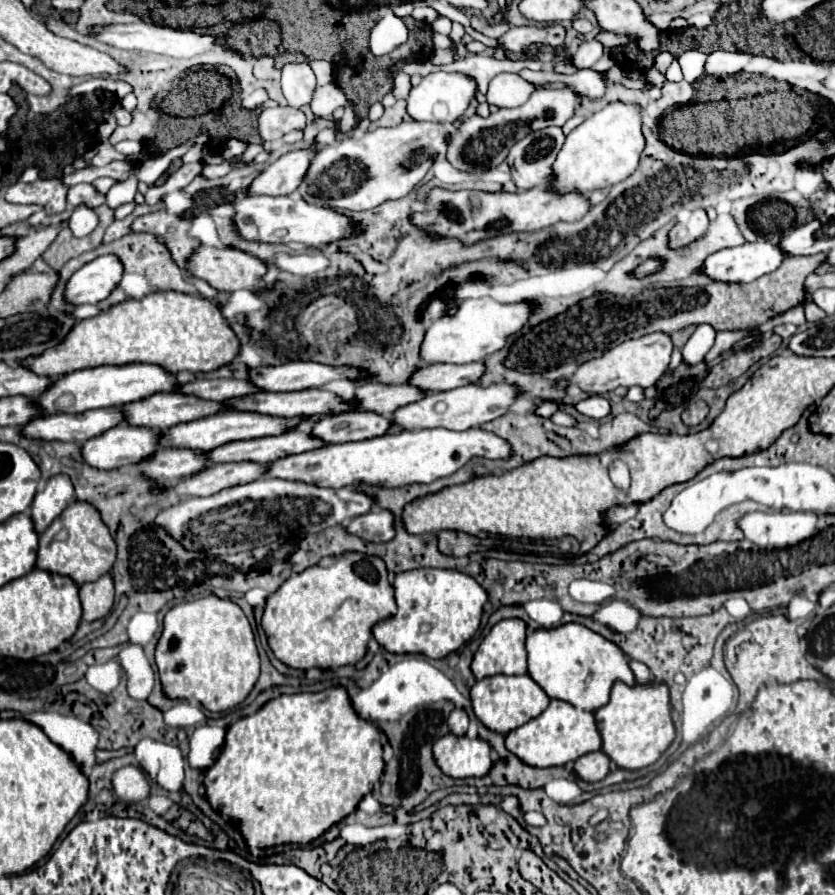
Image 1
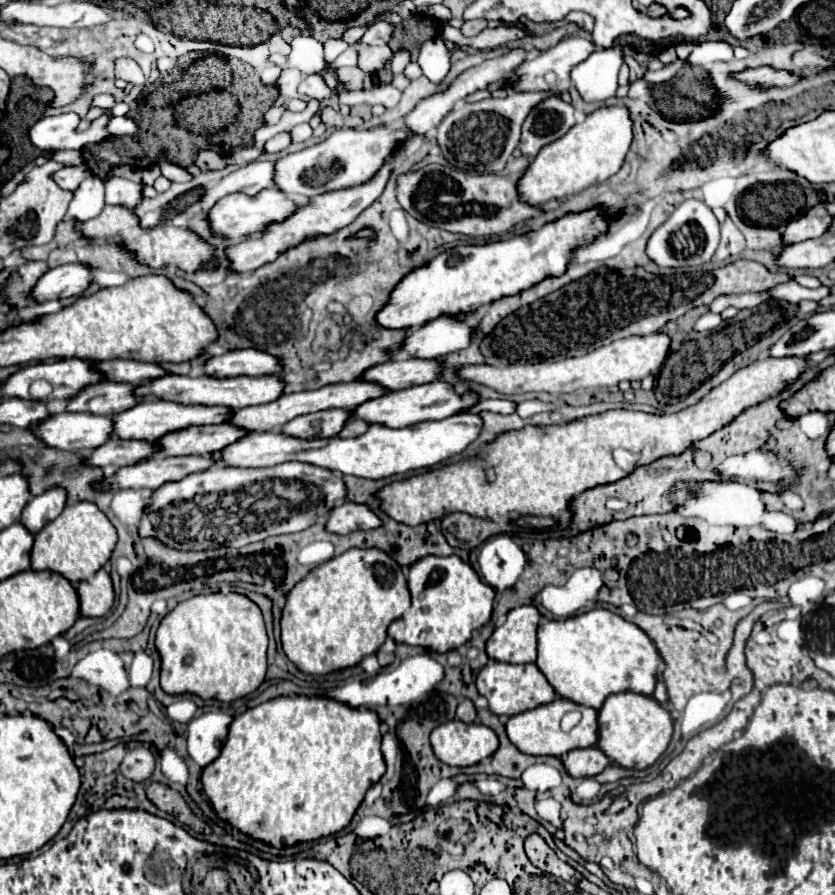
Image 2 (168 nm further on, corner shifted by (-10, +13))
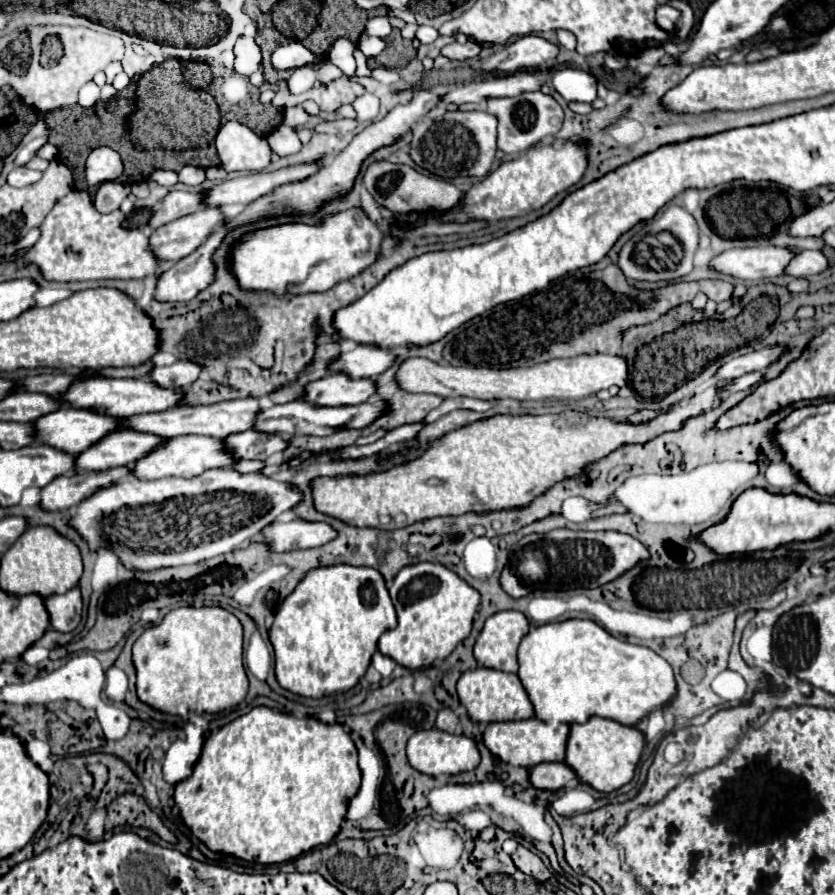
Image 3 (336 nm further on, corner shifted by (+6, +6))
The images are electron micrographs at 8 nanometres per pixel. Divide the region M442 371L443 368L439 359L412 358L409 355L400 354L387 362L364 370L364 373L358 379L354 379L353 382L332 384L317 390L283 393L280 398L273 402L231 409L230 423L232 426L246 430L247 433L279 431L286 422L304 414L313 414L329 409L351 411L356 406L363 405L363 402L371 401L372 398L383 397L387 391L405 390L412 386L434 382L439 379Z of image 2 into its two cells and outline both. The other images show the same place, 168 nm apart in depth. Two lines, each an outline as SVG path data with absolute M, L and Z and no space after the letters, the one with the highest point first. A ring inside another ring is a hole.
M400 354L387 362L364 370L357 380L377 383L386 392L397 391L434 382L439 379L442 371L439 359L412 358Z
M354 379L353 382L332 384L323 386L317 390L307 390L303 392L283 393L280 398L266 404L246 406L239 409L231 409L230 423L250 432L269 432L279 431L281 426L290 422L293 418L303 416L304 414L313 414L329 409L353 410L363 402L371 401L372 398L383 397L385 390L377 383L363 382Z

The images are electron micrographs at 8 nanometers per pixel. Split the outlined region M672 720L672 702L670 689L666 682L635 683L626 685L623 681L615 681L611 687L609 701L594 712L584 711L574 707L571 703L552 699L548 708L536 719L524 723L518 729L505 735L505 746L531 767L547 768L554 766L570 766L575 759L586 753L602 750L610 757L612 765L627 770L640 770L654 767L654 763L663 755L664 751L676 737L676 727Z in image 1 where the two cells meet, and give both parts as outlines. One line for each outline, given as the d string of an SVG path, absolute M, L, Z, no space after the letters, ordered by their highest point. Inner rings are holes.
M650 680L650 683L637 682L630 686L623 681L615 681L608 703L593 713L602 737L601 750L617 768L640 770L654 767L654 763L668 750L676 737L670 689L666 682Z
M552 699L548 708L536 719L506 734L505 746L518 759L531 767L570 766L582 755L601 750L602 737L596 726L593 712L584 711L560 699Z

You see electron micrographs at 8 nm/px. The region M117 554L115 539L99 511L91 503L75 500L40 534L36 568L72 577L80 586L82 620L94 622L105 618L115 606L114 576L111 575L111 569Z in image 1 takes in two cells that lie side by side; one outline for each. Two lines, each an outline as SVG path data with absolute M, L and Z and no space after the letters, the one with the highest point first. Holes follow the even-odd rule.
M75 500L40 534L36 568L72 577L82 586L111 572L117 554L115 539L99 511L91 503Z
M111 572L102 575L97 581L80 586L82 620L86 622L105 618L115 606L114 576Z

